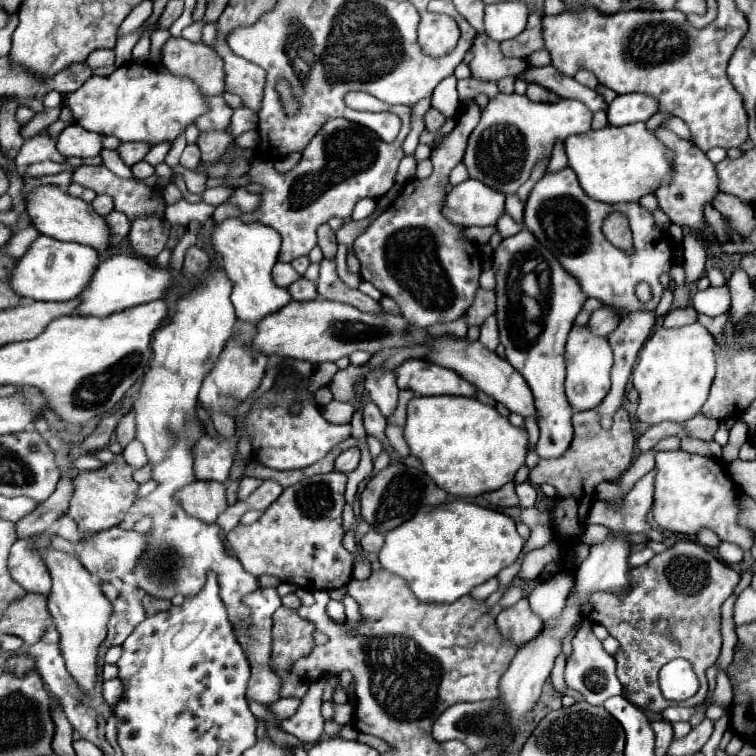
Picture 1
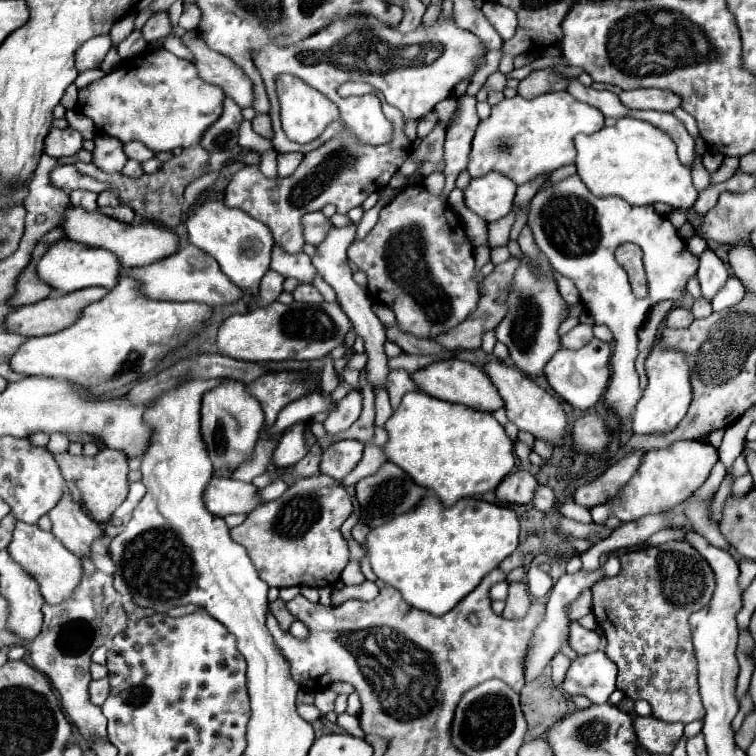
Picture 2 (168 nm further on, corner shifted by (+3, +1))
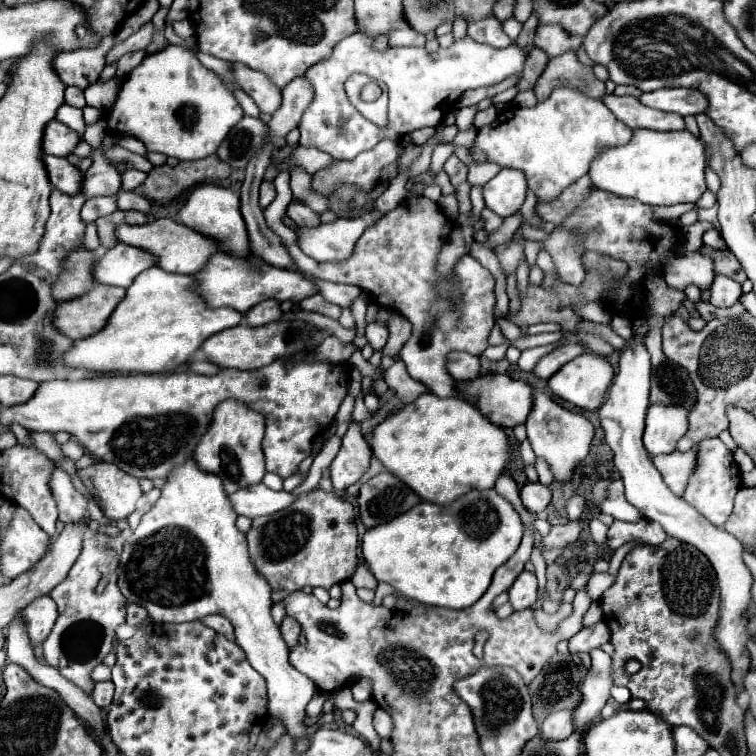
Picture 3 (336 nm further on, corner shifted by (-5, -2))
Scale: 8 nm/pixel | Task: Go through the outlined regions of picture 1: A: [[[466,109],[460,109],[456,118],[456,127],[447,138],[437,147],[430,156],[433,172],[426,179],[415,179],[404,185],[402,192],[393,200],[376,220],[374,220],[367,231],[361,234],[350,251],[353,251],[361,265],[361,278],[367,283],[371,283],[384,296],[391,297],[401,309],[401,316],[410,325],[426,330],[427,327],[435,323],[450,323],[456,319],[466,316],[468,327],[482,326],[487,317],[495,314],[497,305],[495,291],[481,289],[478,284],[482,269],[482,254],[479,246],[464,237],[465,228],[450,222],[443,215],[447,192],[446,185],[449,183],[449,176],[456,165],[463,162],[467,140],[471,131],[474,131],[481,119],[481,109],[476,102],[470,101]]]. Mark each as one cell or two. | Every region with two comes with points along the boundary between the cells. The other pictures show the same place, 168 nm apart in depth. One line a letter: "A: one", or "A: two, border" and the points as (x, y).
A: two, border (479, 288), (475, 291), (472, 302), (467, 307), (465, 314)

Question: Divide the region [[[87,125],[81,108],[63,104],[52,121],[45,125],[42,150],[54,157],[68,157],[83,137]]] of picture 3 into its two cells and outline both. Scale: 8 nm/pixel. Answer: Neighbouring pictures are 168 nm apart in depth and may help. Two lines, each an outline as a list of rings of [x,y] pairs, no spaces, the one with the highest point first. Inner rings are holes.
[[[63,104],[59,106],[59,109],[57,109],[54,119],[67,125],[67,127],[74,129],[74,131],[79,134],[80,138],[83,137],[83,134],[86,131],[85,129],[87,125],[84,120],[83,110],[81,108]]]
[[[53,119],[45,125],[42,150],[44,154],[66,158],[72,154],[80,140],[74,129]]]

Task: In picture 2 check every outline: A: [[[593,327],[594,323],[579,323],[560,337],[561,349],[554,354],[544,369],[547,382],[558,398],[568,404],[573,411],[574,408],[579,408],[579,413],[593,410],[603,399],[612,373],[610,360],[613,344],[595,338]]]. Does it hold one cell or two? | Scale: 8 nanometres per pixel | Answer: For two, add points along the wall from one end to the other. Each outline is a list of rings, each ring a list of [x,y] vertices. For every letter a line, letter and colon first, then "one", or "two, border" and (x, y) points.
A: two, border (594, 337), (577, 349), (561, 348)

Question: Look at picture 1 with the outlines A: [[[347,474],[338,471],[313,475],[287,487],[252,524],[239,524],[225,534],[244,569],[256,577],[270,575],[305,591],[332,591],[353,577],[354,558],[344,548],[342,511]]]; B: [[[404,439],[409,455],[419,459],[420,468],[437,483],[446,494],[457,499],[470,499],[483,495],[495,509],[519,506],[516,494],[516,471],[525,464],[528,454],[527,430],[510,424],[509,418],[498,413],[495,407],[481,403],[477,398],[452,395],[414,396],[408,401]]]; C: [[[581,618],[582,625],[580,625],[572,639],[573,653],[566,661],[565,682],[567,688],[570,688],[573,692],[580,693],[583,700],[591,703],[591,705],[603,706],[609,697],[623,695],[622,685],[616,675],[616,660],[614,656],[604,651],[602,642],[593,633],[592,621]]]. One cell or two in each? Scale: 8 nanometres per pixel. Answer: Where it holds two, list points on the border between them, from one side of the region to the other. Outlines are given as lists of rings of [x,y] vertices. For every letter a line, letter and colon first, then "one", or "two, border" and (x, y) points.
A: one
B: two, border (513, 480), (497, 488), (482, 494)
C: one

